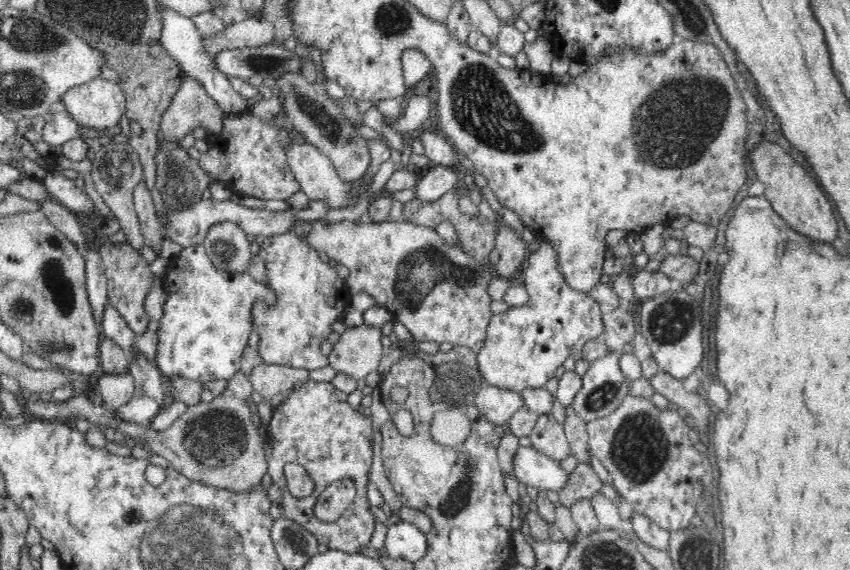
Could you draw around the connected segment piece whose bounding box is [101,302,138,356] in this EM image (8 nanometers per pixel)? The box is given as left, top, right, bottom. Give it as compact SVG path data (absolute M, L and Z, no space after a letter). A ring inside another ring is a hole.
M106 302L104 316L101 322L103 337L111 338L129 356L138 353L136 348L136 333L130 329L124 317L111 305Z

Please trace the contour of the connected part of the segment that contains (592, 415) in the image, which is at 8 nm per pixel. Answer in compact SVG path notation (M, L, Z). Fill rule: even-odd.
M608 351L606 356L589 362L572 407L580 419L590 422L612 414L628 395L629 383L620 371L618 353Z

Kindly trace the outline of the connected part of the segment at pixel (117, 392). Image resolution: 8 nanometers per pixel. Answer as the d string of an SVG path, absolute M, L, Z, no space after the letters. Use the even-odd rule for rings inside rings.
M126 372L122 375L104 375L98 380L98 392L102 396L102 404L111 409L124 406L135 390L134 378Z

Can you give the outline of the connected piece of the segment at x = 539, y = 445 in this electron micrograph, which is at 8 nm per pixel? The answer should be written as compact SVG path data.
M551 414L539 415L535 427L526 442L536 450L557 461L564 460L571 454L563 424L558 422Z

